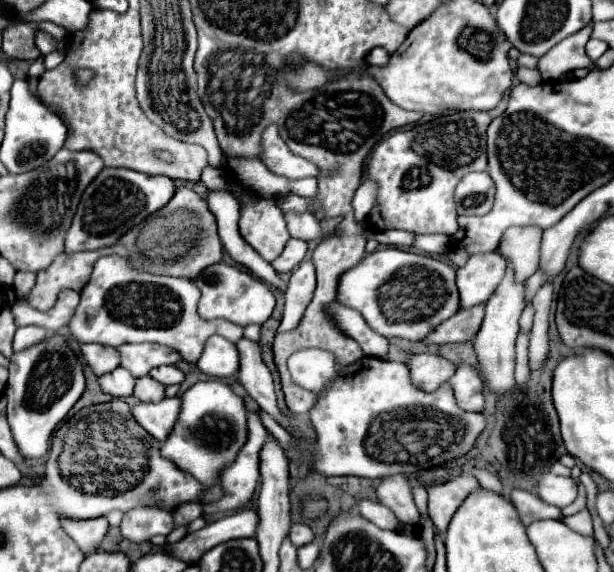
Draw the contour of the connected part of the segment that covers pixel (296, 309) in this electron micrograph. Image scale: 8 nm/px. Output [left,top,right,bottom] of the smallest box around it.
[278,262,316,334]

